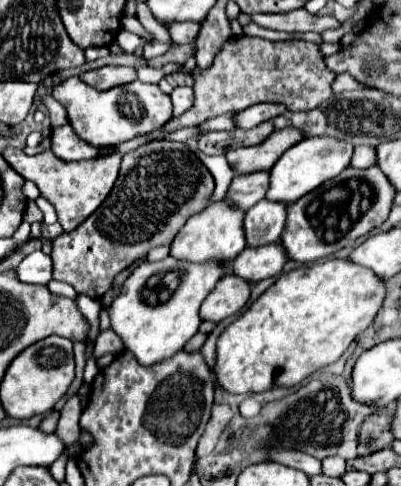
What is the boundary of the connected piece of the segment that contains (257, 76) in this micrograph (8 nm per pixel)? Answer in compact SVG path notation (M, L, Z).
M232 36L222 50L218 52L214 64L206 72L198 72L194 68L190 76L196 80L194 82L194 92L196 100L194 106L182 114L180 118L170 120L166 126L152 134L144 134L138 138L132 138L124 144L118 146L122 154L138 148L146 140L158 140L162 132L172 132L184 126L198 126L200 122L208 118L216 118L228 112L242 112L248 106L260 104L260 102L274 102L274 104L284 104L290 112L300 112L300 110L312 110L326 102L332 96L332 82L334 82L334 72L330 72L324 64L324 56L320 52L318 44L310 44L306 40L288 40L284 44L262 44L262 38L254 36Z

